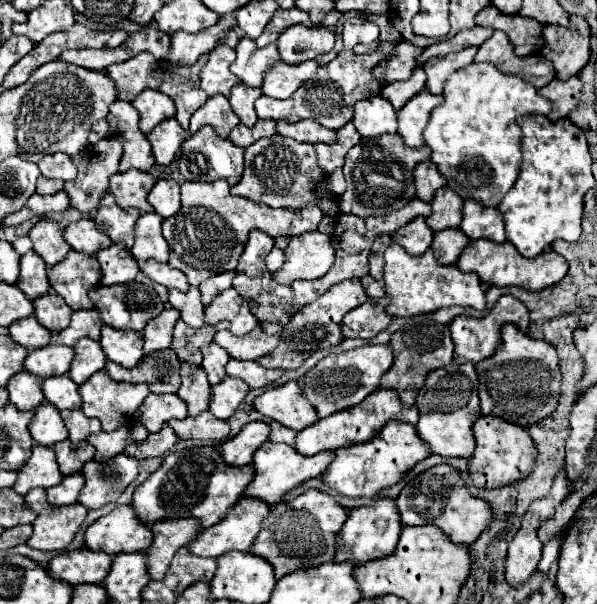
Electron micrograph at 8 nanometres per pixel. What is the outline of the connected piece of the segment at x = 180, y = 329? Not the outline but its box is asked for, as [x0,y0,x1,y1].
[171,320,229,364]

